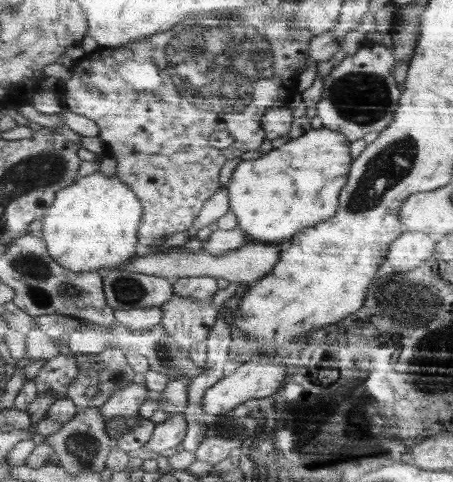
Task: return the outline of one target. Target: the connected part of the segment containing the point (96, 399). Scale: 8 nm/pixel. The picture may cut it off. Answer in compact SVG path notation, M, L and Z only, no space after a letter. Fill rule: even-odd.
M110 349L99 354L78 354L78 363L81 364L80 376L70 386L69 396L76 402L79 412L88 408L101 408L116 392L134 383L136 370L132 368L127 357L127 350Z

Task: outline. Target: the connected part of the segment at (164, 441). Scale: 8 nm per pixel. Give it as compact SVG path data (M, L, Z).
M178 414L162 424L157 424L154 437L145 448L158 454L170 448L181 449L181 444L186 440L188 433L189 422L186 420L186 414Z

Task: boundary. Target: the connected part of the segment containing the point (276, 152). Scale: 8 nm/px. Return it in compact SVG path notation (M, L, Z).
M322 126L320 129L310 129L298 138L290 138L285 144L278 148L273 148L270 152L263 154L256 159L242 160L238 163L228 186L231 212L234 212L234 215L237 217L239 230L250 238L251 243L264 243L266 245L278 246L288 243L294 238L294 234L300 234L306 230L306 228L312 228L312 226L316 226L316 224L320 224L320 222L324 222L324 220L328 220L328 218L333 218L336 215L336 212L338 212L340 191L342 191L342 187L344 187L348 180L350 158L350 142L348 138L340 132L328 130L328 128Z

